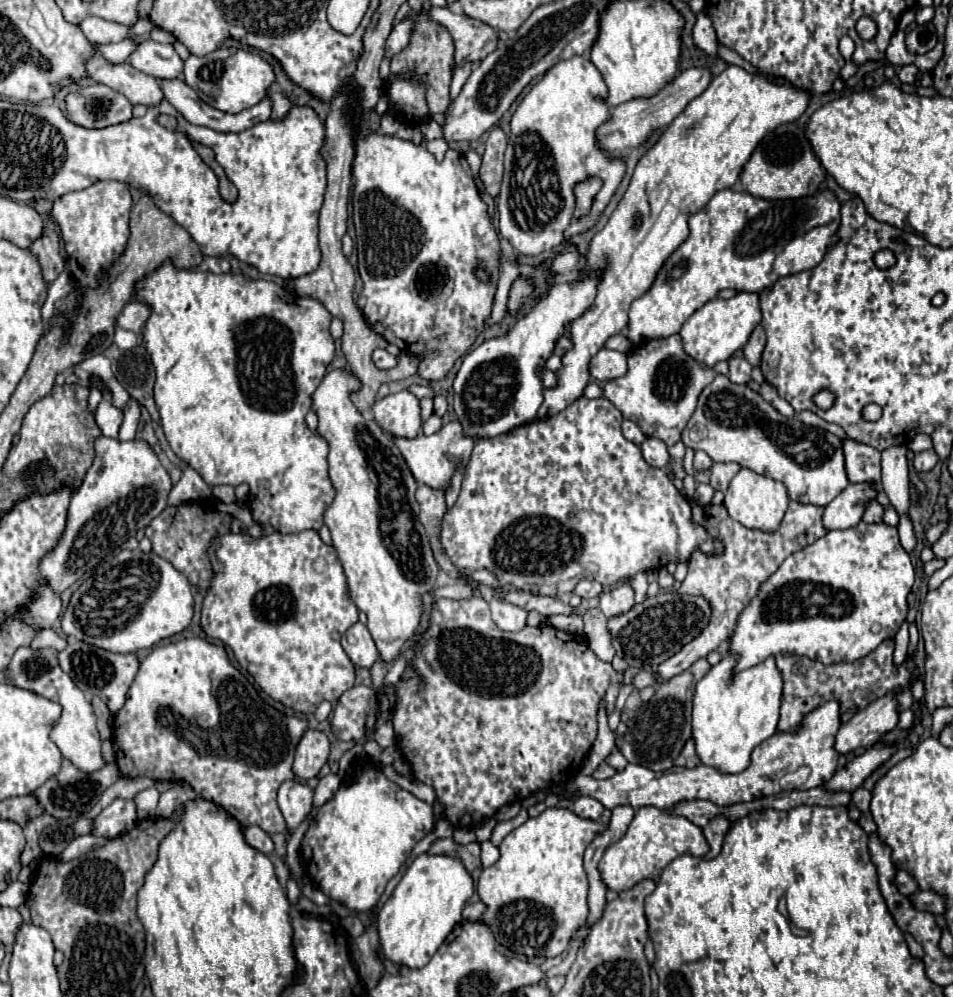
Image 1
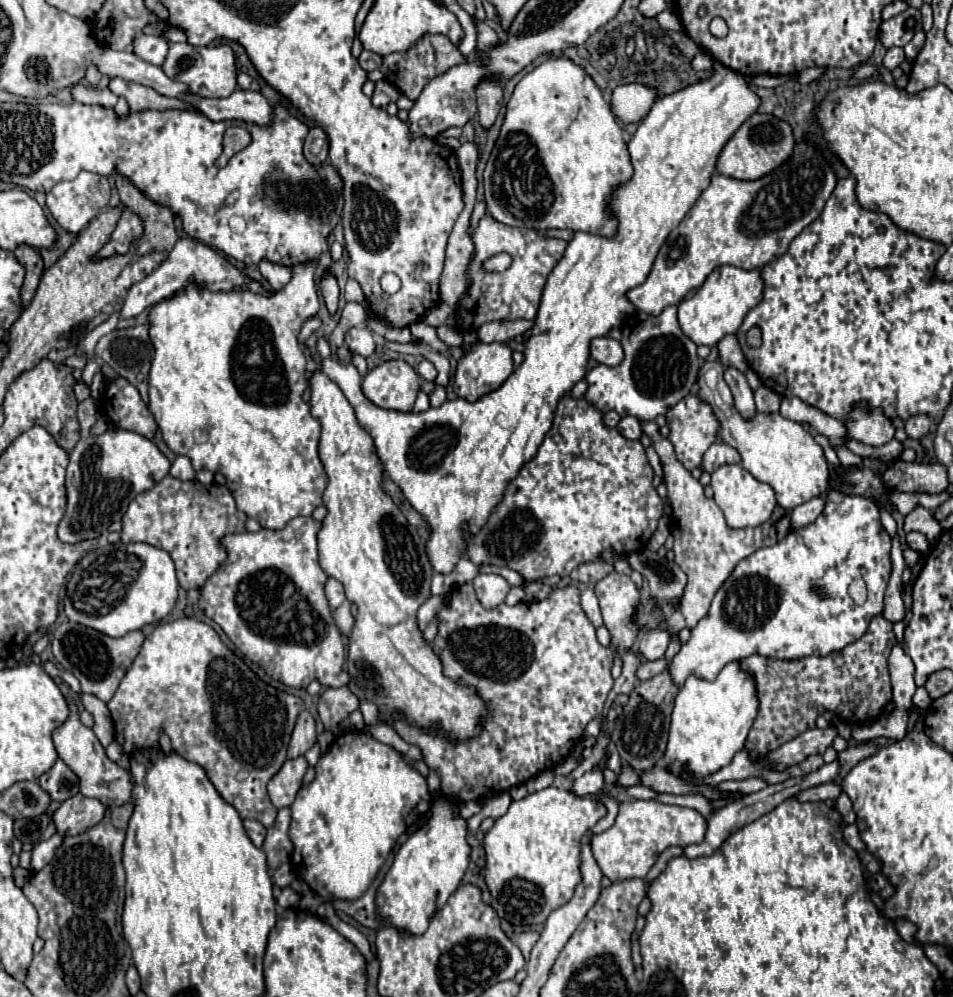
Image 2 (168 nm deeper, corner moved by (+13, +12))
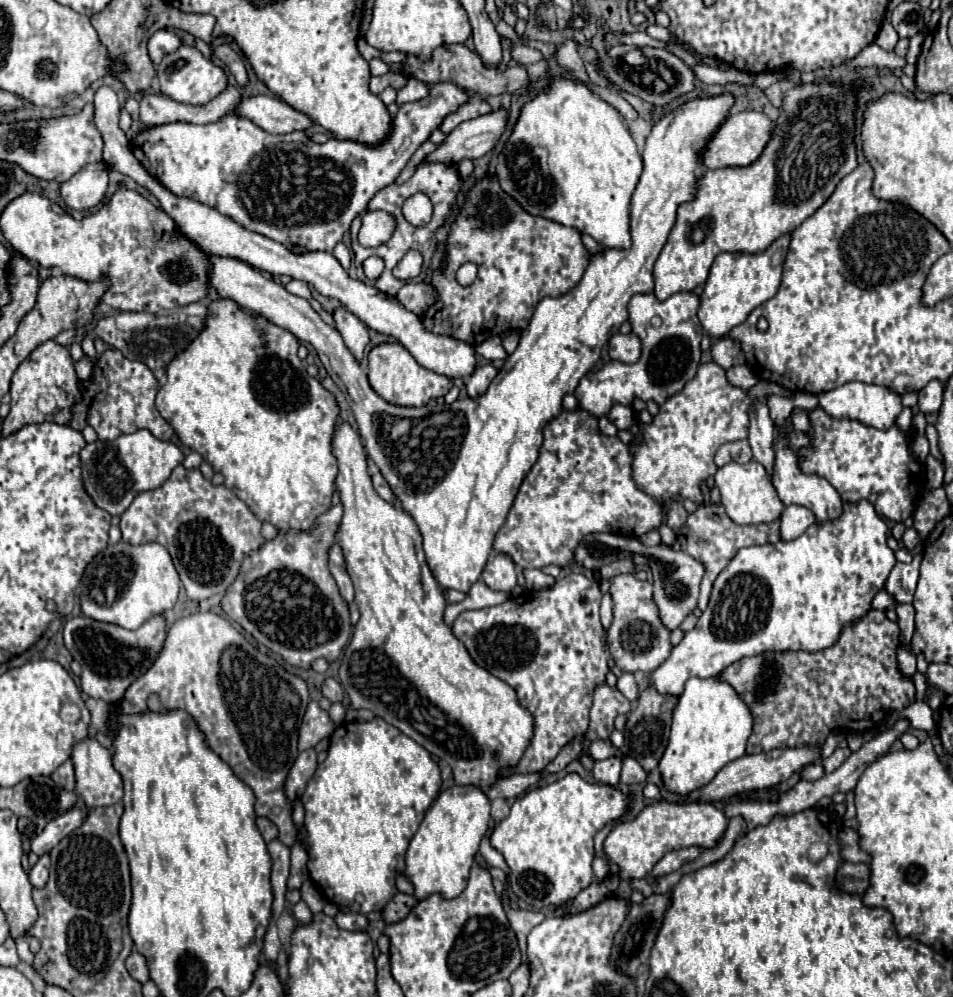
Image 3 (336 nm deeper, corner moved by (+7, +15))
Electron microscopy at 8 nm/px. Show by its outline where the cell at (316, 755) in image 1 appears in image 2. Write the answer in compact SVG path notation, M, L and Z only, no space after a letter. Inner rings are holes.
M302 711L298 721L296 721L290 745L288 745L288 757L296 759L296 757L304 755L314 743L316 743L316 723L314 723L314 717L308 711Z

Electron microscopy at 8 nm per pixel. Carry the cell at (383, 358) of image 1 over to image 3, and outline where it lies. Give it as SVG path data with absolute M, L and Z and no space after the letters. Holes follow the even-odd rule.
M338 308L334 312L334 320L336 320L336 330L344 338L344 344L358 358L358 361L361 361L364 357L364 348L370 342L368 326L358 316L354 316L344 308Z

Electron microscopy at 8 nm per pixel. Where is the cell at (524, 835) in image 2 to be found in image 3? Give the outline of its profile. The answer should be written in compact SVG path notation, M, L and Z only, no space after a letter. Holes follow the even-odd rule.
M568 774L552 784L546 784L542 788L530 790L522 798L518 798L510 814L494 826L490 844L504 856L510 874L508 874L508 884L510 890L526 904L534 906L536 910L546 910L560 906L568 900L572 900L580 890L584 890L592 880L592 858L594 858L594 834L608 824L610 820L622 818L626 814L628 806L628 796L624 796L618 788L614 786L604 786L604 784L592 784L580 778L578 774Z

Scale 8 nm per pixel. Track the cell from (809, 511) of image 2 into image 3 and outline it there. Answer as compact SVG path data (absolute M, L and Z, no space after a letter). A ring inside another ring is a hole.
M786 506L786 510L782 512L782 524L780 524L782 540L794 540L796 536L802 536L808 530L808 526L812 526L814 522L816 522L816 516L810 508Z

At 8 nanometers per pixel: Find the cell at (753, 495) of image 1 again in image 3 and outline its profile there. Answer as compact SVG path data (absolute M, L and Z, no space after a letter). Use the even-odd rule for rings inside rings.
M750 460L746 464L730 462L722 468L718 468L714 480L722 494L722 506L726 508L726 514L730 516L732 522L736 522L736 524L770 524L772 520L780 518L784 504L778 498L776 490L772 488L770 476L760 462L756 462L756 460Z

